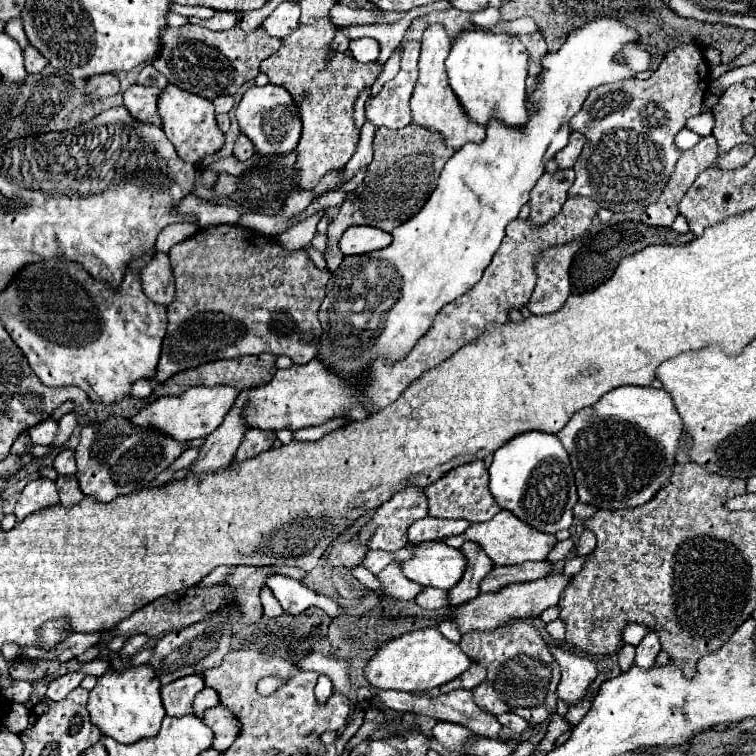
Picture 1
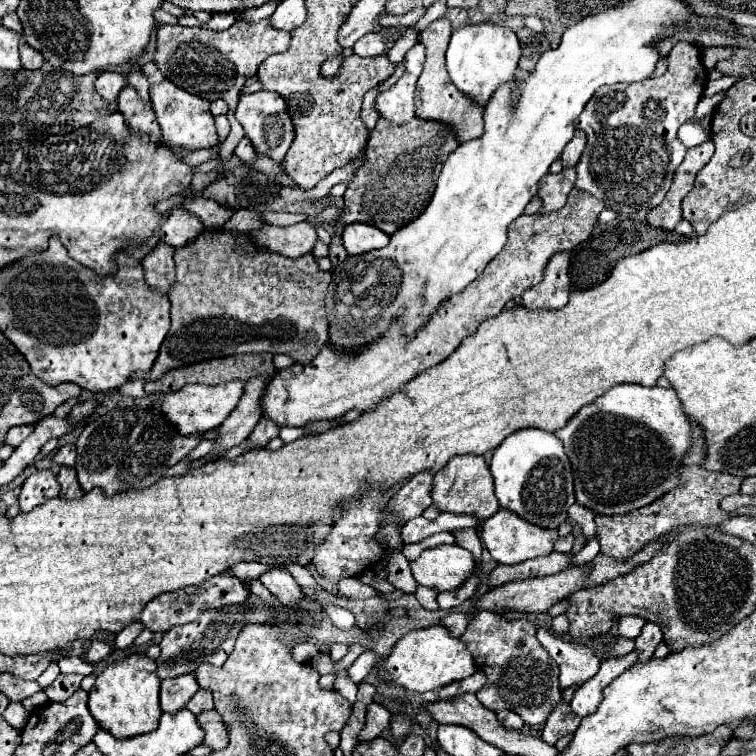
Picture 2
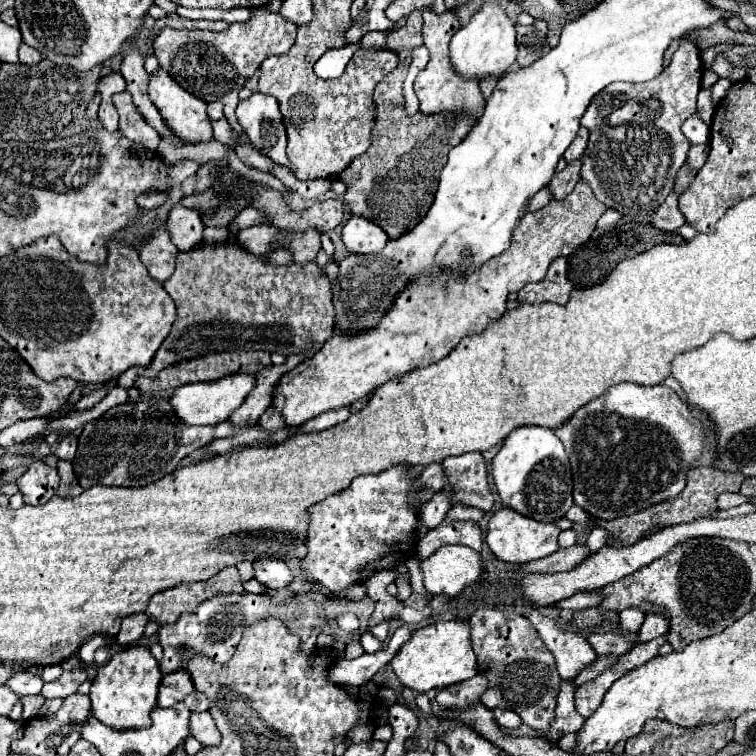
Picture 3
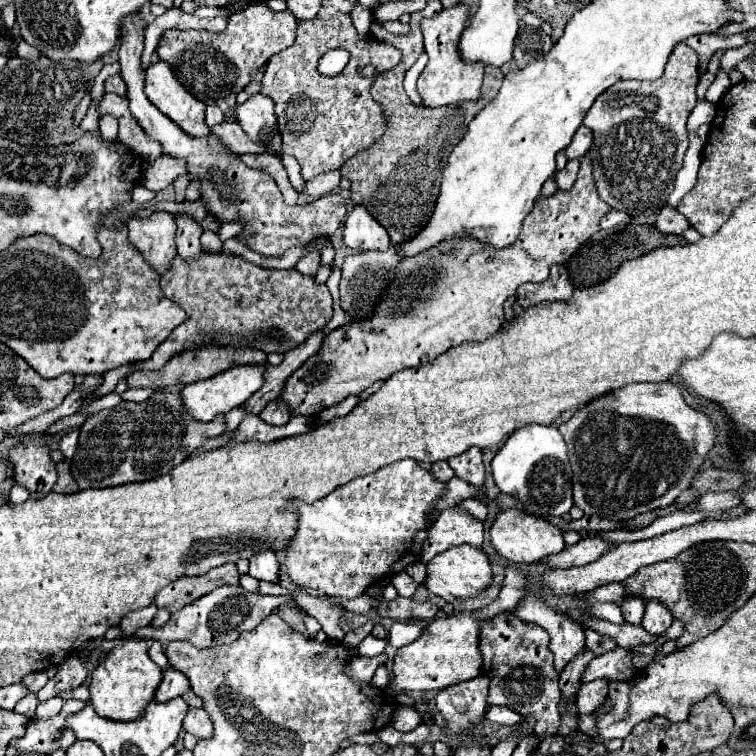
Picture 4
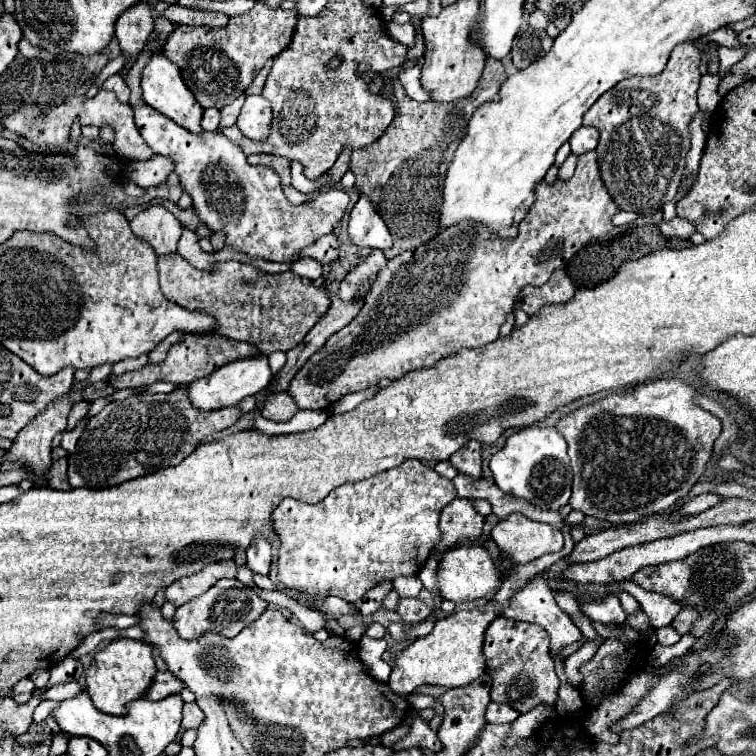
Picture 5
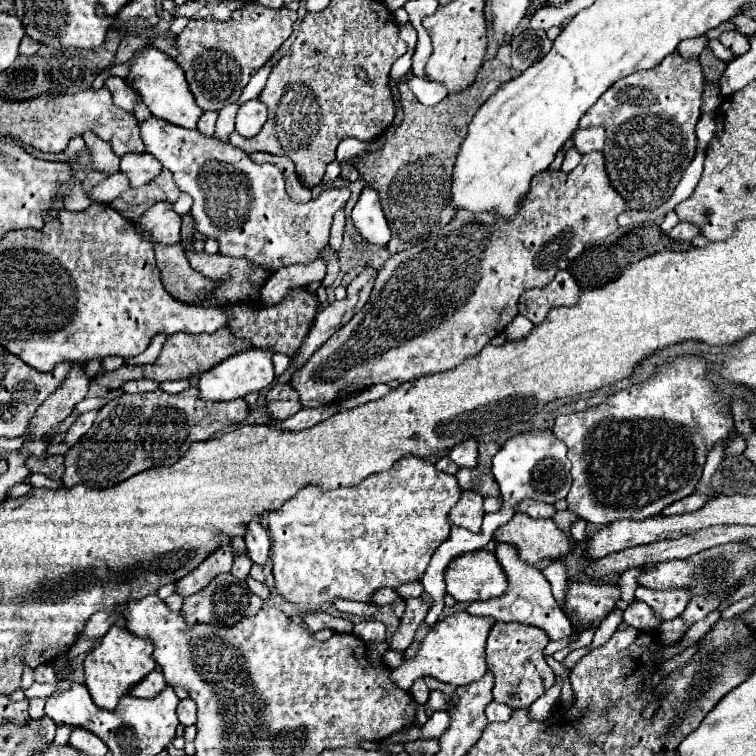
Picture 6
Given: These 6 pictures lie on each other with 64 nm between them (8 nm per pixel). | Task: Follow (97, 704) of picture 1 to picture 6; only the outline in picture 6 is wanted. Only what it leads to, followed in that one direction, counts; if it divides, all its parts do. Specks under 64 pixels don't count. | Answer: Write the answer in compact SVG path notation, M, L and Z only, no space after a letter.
M112 626L84 660L84 678L86 678L84 684L92 700L104 710L114 710L118 700L126 696L144 676L148 676L148 672L154 670L156 662L152 652L154 652L154 644L148 642L146 638L138 638L126 628Z

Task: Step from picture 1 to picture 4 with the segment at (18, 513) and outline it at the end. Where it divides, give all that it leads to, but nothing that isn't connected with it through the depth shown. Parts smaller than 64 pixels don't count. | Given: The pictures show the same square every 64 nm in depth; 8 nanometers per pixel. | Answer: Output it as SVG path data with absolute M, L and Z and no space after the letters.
M30 434L36 442L20 444L10 452L16 474L14 482L30 492L30 498L40 500L52 492L56 482L56 464L48 456L48 448L40 442L44 434Z

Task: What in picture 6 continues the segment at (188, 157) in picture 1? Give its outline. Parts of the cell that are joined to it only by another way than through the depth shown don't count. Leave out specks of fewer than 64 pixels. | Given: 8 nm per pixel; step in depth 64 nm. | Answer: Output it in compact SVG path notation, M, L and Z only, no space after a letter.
M146 48L140 56L136 56L132 60L128 82L134 84L134 88L140 92L144 104L148 106L148 110L154 116L160 116L162 120L168 120L182 128L196 128L196 124L202 116L202 110L198 108L188 84L186 84L182 68L174 60L168 60L168 56L164 56L160 50Z

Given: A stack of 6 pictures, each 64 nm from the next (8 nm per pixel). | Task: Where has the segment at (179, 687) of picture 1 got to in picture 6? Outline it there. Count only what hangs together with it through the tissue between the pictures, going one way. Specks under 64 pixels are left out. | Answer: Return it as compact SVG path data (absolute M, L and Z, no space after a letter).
M152 672L136 688L132 688L130 694L138 696L138 698L150 698L150 696L160 694L166 686L168 686L168 682L164 680L164 674L162 672Z

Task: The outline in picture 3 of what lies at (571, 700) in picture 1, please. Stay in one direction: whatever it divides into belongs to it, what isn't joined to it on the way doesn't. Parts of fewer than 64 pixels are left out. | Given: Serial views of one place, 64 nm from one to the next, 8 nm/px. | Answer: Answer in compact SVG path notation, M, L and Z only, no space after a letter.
M530 612L528 620L536 628L546 648L554 654L562 680L574 680L598 658L594 648L578 632L568 630L568 626L550 620L540 612Z

